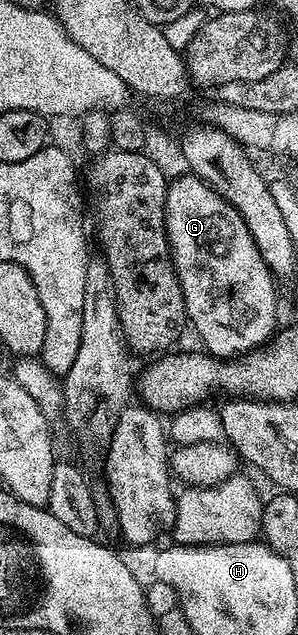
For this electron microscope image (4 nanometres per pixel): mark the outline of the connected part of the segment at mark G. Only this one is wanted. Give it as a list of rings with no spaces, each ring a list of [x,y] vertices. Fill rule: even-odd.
[[[183,173],[179,179],[171,178],[166,189],[166,236],[170,242],[170,257],[174,260],[174,271],[178,274],[178,280],[182,286],[182,292],[184,293],[186,318],[189,326],[191,328],[194,326],[194,331],[198,334],[199,341],[203,343],[199,344],[201,344],[209,354],[214,355],[218,359],[232,359],[248,355],[251,351],[255,351],[255,349],[262,346],[262,344],[269,343],[272,336],[275,334],[276,328],[279,326],[278,295],[274,292],[276,279],[264,265],[264,261],[260,257],[260,253],[256,249],[256,245],[252,241],[248,229],[244,225],[244,221],[236,213],[236,209],[234,207],[229,207],[203,179],[198,179],[189,173]]]

